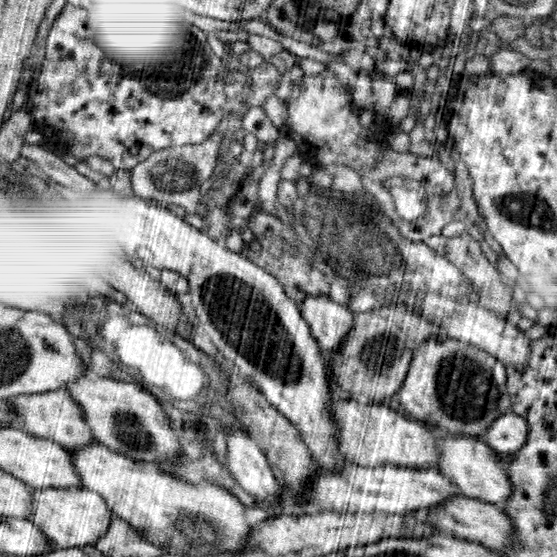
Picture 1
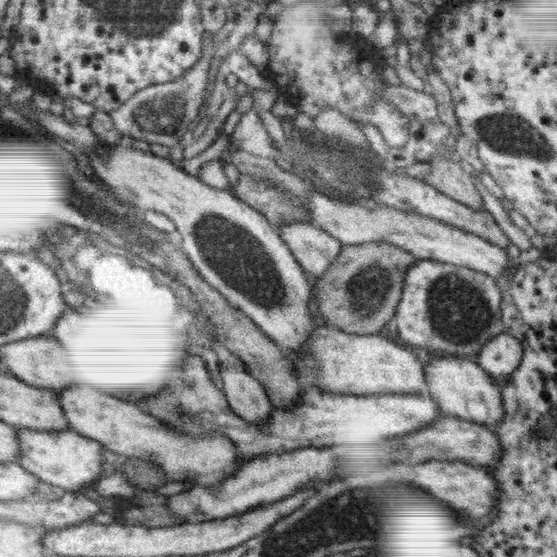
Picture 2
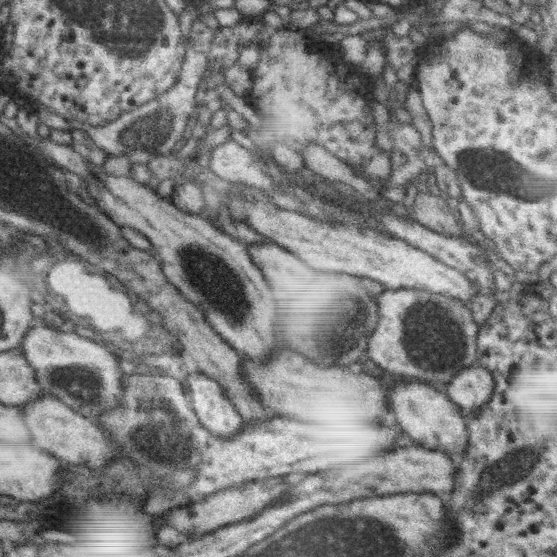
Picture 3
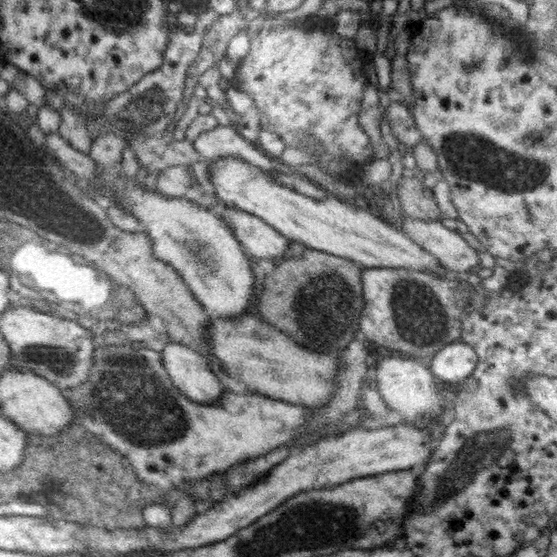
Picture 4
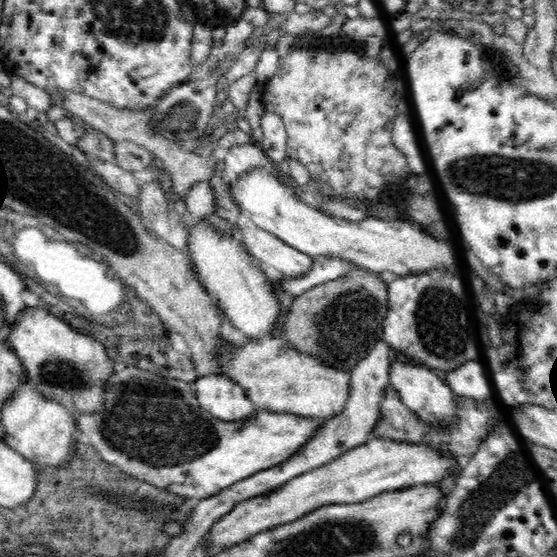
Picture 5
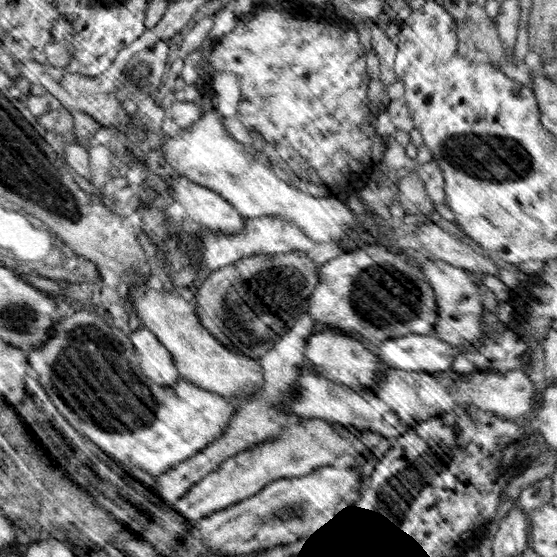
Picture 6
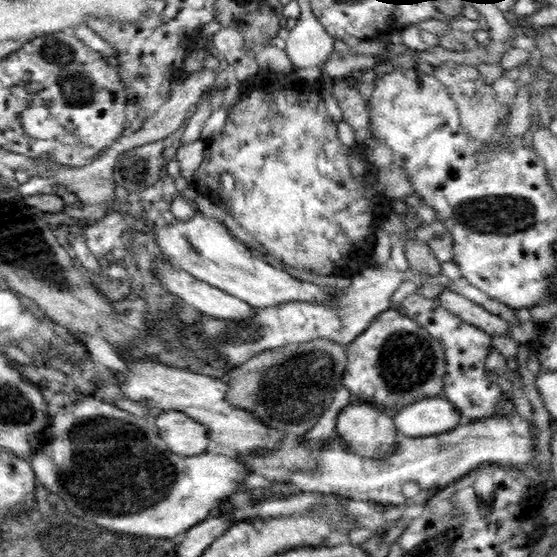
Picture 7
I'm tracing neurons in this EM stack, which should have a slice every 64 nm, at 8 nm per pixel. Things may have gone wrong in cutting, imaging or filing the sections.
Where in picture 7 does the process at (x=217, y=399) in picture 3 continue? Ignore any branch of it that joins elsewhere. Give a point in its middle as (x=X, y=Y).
(x=188, y=437)

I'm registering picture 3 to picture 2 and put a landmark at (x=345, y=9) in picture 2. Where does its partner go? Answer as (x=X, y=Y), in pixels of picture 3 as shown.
(x=332, y=37)

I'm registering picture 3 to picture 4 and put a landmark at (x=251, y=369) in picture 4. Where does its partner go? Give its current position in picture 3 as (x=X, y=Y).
(x=266, y=394)

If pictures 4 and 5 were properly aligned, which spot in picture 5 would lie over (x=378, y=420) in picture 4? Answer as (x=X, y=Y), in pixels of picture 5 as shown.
(x=406, y=432)

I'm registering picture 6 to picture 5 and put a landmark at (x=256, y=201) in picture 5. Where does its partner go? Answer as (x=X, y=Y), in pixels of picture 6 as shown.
(x=203, y=159)

